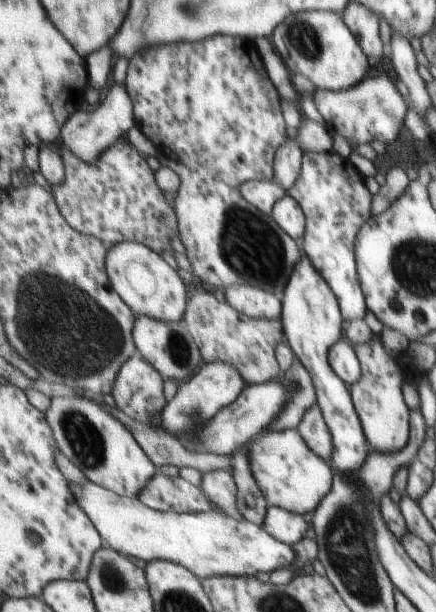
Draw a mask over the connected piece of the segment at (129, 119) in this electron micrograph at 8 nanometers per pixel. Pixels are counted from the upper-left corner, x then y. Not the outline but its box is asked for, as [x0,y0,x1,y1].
[61,86,138,163]

